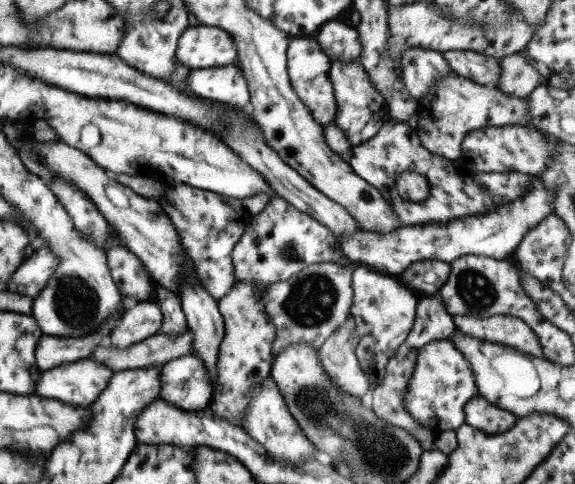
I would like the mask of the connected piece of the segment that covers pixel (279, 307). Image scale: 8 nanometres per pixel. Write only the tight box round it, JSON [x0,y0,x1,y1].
[265,263,353,357]

